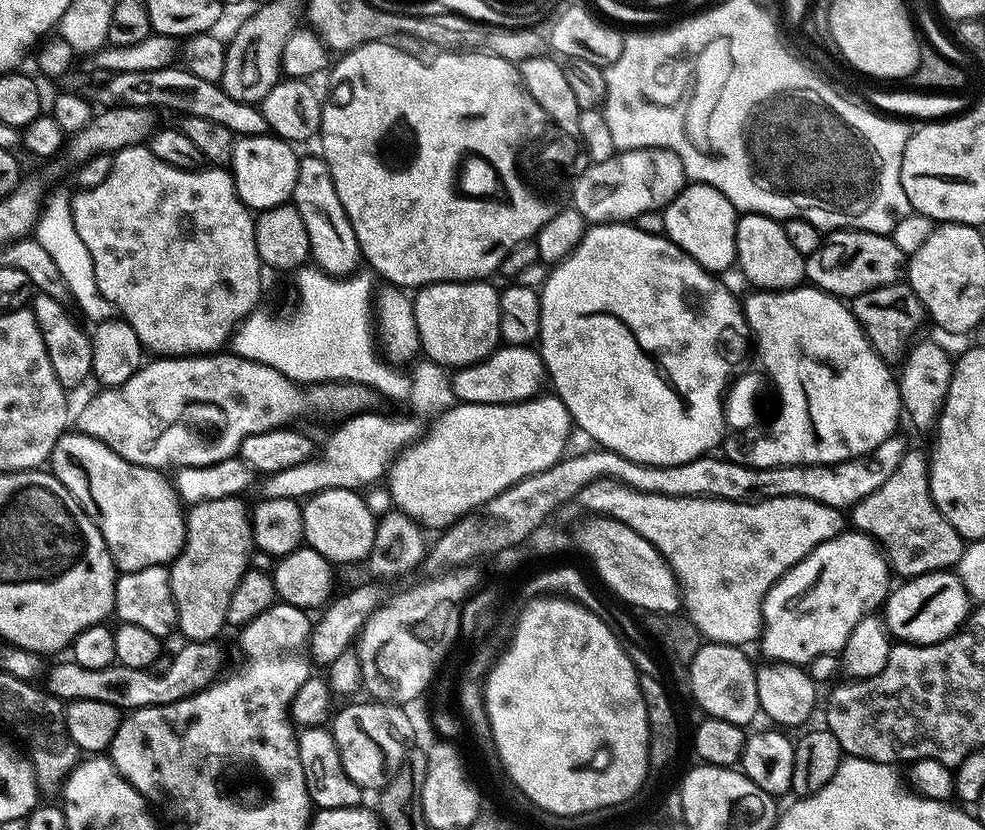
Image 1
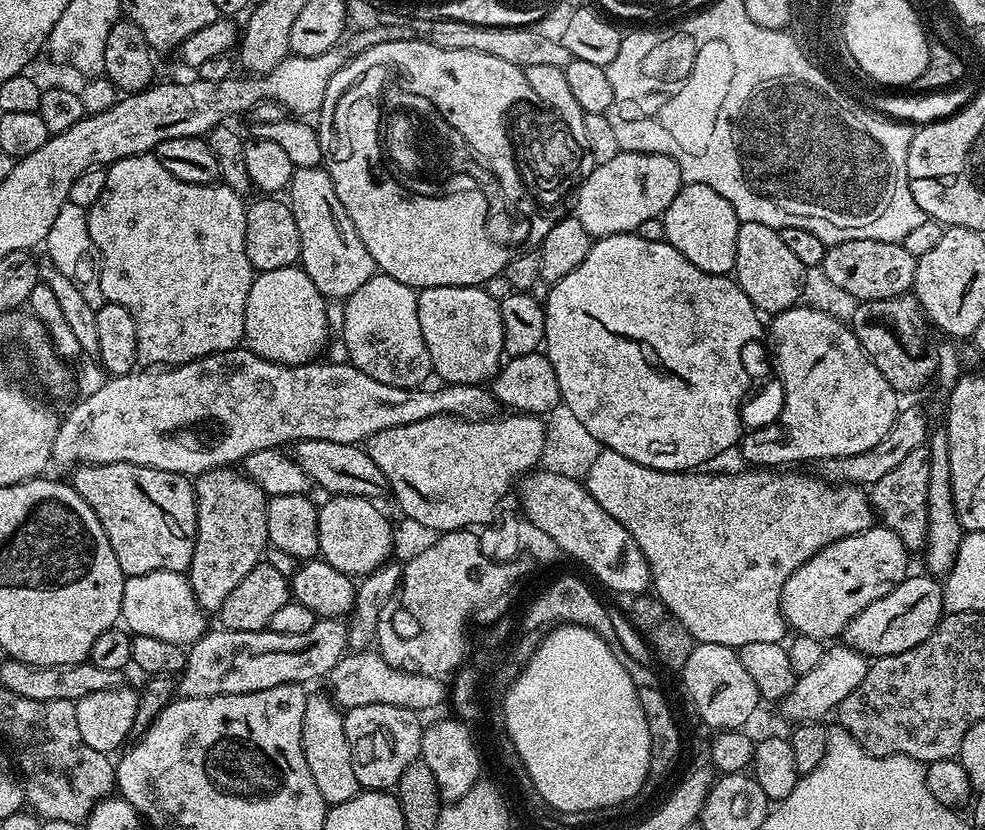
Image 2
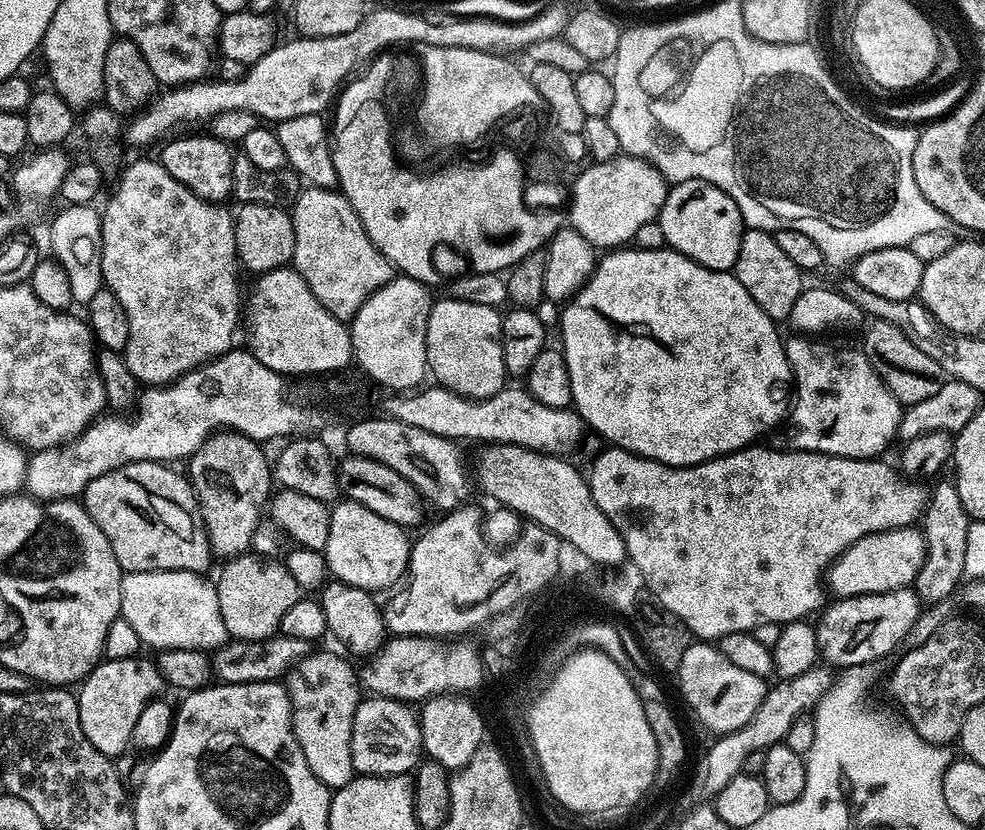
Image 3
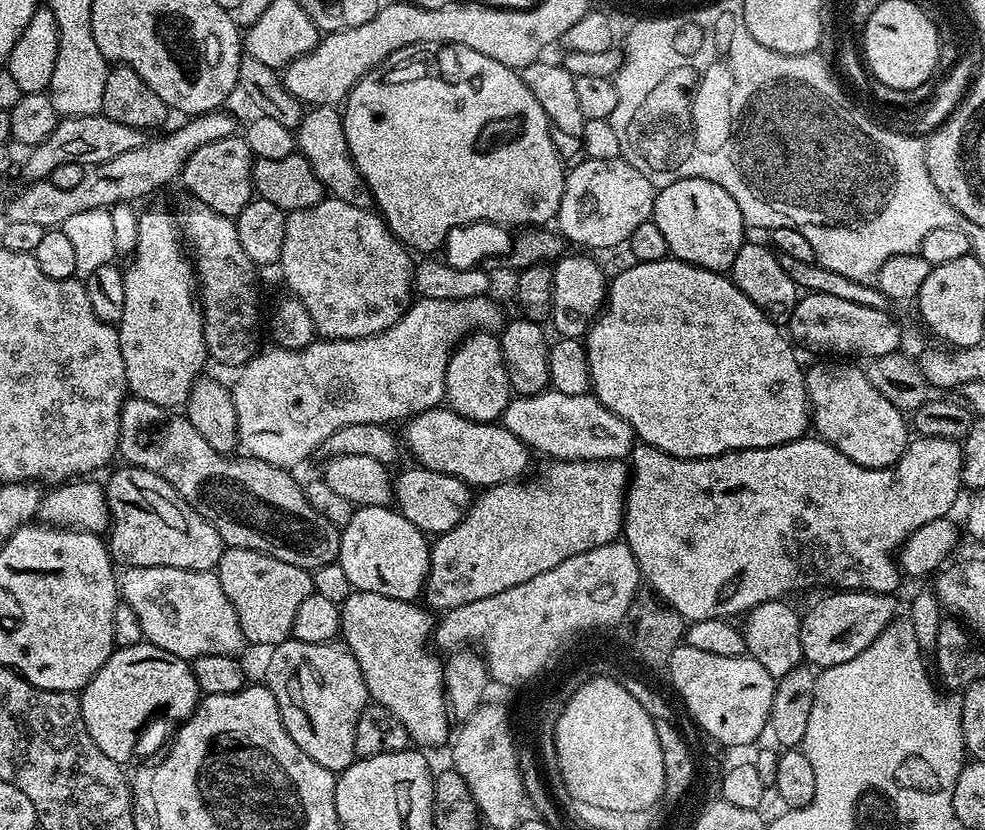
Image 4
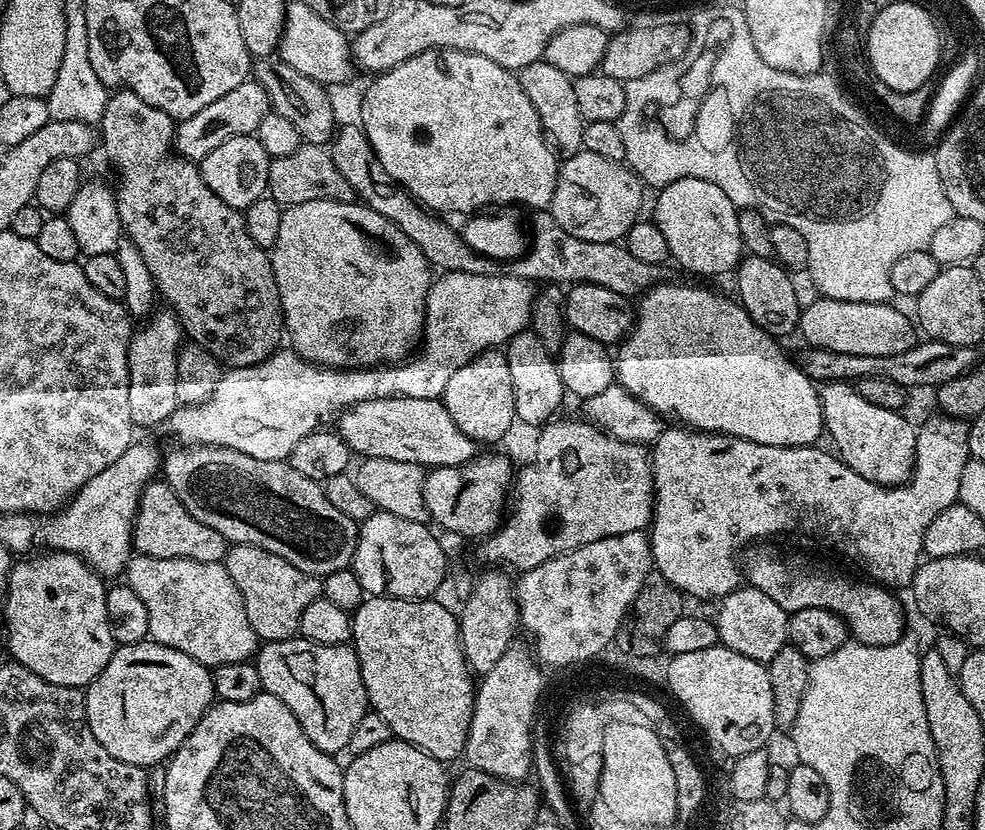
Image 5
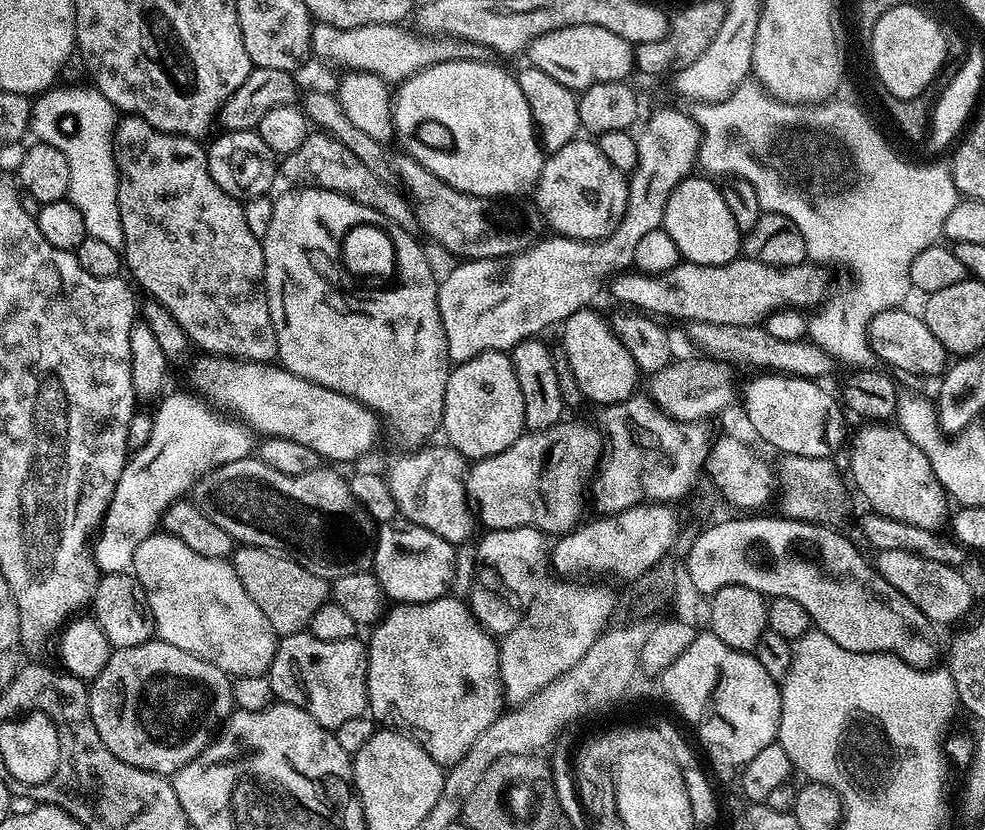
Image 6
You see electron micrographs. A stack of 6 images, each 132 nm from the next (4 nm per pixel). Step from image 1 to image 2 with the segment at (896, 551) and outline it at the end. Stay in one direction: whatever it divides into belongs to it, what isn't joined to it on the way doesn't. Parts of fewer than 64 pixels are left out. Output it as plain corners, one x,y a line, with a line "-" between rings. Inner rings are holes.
925,446
910,450
910,454
906,454
906,459
899,466
894,466
894,470
890,470
890,474
886,474
886,478
878,478
878,482
871,485
870,488
870,503
879,523
885,528
894,530
894,534
898,534
898,538
902,538
902,542
912,554
919,553
928,538
928,498
926,494
929,482
930,450

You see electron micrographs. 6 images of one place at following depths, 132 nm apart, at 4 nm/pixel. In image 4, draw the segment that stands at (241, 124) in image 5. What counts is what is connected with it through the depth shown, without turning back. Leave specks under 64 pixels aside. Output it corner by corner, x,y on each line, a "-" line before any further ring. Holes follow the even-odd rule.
228,110
203,112
201,116
185,119
181,128
176,128
158,140
147,139
138,150
126,150
126,154
118,154
118,158
110,158
110,162
91,165
85,171
82,182
71,190
62,190
45,178
29,183
8,204
7,219
14,222
34,222
45,230
59,229
66,218
73,214
82,214
85,210
111,209
113,204
137,202
143,196
164,188
172,179
179,177
184,171
186,162
196,150
210,142
218,142
222,138
233,135
237,131
236,120

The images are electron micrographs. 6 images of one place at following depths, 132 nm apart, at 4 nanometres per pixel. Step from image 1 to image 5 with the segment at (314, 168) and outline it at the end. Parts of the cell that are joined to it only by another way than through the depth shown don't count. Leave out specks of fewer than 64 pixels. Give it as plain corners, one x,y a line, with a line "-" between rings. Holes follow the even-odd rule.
315,200
314,202
289,204
284,208
282,223
280,229
278,229
278,242
270,249
270,255
274,278
280,295
280,308
284,312
284,330
287,343
292,343
289,344
291,351
304,360
308,360
309,363
318,364
322,368
391,366
405,359
421,343
424,334
426,298
428,297
428,291
432,288
434,272
427,258
423,256
422,250
406,234
400,232
394,222
388,221
382,214
370,210
366,205
359,202
343,204
333,200

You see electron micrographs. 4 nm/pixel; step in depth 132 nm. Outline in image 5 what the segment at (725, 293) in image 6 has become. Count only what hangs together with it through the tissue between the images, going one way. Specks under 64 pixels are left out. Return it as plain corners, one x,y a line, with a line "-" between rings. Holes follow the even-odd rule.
536,210
531,213
532,234
530,230
530,247
523,255
508,261
512,268
508,268
508,276
517,276
529,282
547,282
549,285
571,286
574,284
593,284
606,286
606,290
614,290
614,294
622,294
629,298
639,298
650,288
655,288
661,283
661,265
641,262
630,254
620,242
586,242
582,238
574,238
574,234
566,234
562,226
553,218
551,211

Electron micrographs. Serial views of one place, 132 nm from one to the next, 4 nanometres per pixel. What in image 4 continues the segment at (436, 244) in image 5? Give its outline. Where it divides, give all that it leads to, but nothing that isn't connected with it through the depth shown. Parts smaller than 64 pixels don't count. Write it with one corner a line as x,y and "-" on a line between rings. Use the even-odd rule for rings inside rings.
316,106
305,111
304,119
300,121
296,132
296,142
299,155
306,157
310,166
314,166
314,172
335,199
359,208
373,207
372,189
364,181
354,162
350,146
346,142
344,117
339,107

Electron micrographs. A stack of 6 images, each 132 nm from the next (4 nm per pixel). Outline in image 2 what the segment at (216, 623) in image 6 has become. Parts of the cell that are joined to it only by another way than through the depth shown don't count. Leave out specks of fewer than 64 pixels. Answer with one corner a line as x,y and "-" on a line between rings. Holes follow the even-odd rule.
151,572
145,576
130,576
125,579
120,620
129,633
190,646
199,636
204,635
204,619
206,613
198,606
185,573

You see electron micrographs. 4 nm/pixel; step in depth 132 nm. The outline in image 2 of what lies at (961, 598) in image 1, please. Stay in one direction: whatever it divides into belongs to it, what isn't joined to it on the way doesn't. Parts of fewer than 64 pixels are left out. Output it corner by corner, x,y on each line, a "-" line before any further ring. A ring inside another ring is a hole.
909,574
898,586
894,586
894,590
890,590
890,594
878,598
878,602
870,602
866,610
859,612
845,626
843,643
866,657
879,658
902,654
926,642
926,638
930,638
946,613
943,606
943,583
931,575
923,575

